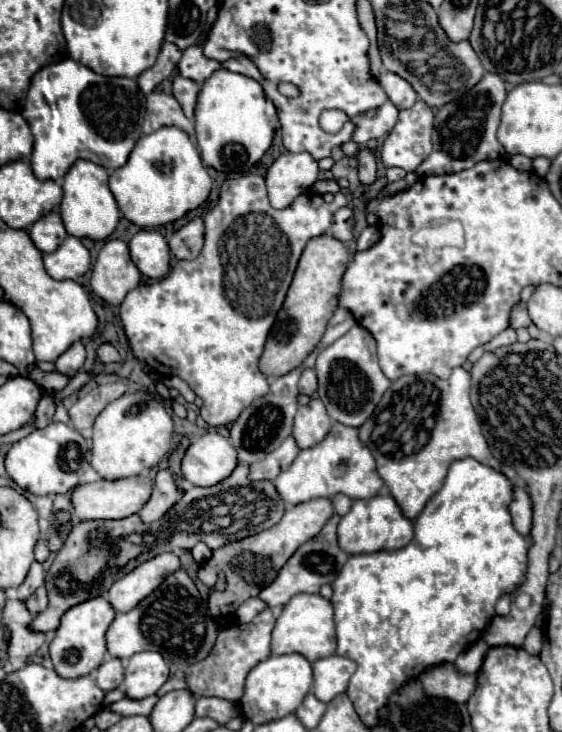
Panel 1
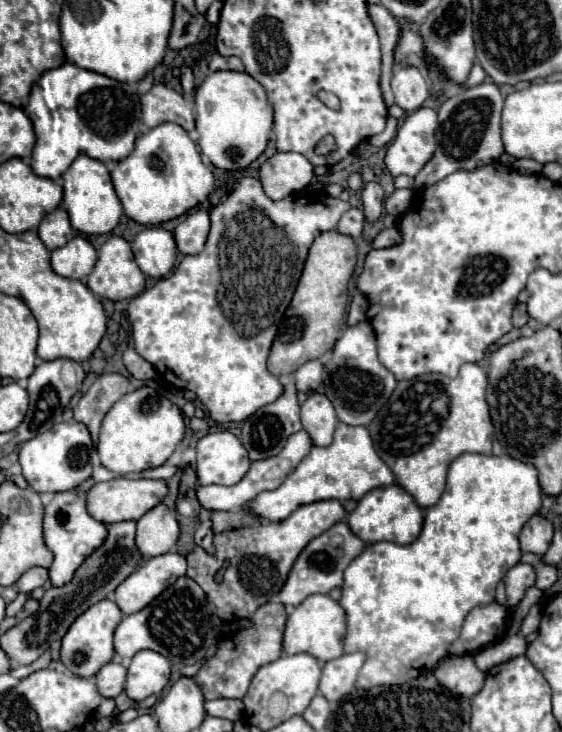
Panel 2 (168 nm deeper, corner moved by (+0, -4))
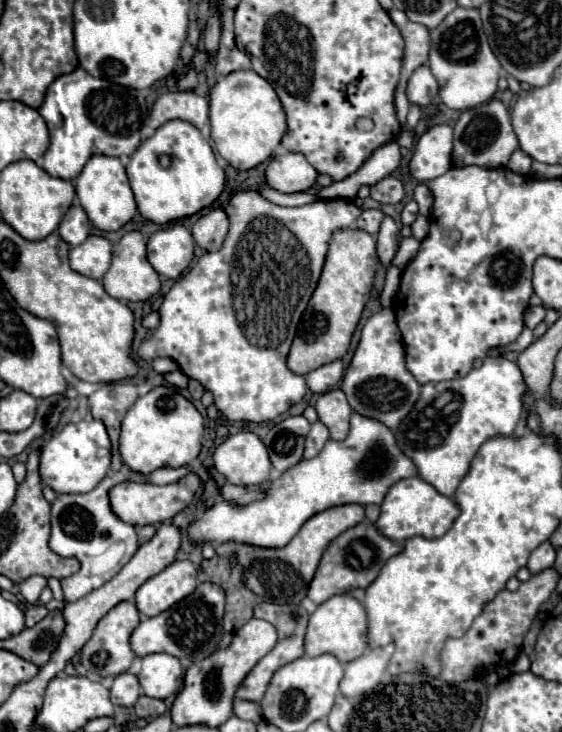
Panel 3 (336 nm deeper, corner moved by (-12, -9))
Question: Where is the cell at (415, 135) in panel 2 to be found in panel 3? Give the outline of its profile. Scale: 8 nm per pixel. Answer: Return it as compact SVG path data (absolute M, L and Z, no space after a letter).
M434 125L416 143L410 161L410 173L418 181L428 181L444 175L452 167L452 127Z

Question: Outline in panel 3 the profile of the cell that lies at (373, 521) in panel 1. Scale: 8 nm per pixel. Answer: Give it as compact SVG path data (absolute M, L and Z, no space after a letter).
M414 475L404 481L398 481L386 493L386 499L382 503L382 513L380 513L380 519L376 521L376 527L380 533L384 533L392 541L406 541L414 535L424 535L428 539L434 539L434 537L442 537L458 515L460 515L460 507L456 505L454 497L440 495L420 475Z

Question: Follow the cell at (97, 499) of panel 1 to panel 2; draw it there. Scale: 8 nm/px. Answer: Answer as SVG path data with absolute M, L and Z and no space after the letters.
M114 478L108 482L94 484L88 490L86 496L86 508L88 514L94 520L100 520L102 524L116 524L126 520L138 520L142 518L150 508L160 504L162 496L168 492L166 484L162 480L150 480L150 478Z

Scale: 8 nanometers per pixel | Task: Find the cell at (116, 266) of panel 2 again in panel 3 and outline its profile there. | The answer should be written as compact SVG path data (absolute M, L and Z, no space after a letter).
M140 231L126 233L116 245L114 245L114 257L108 273L102 279L102 285L106 293L118 301L146 301L154 297L160 291L160 277L154 271L154 267L146 259L146 241Z

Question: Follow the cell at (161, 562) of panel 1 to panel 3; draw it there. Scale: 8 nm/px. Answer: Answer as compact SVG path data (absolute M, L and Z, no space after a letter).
M174 561L136 591L138 611L152 617L170 609L174 603L188 597L188 593L194 593L198 585L196 573L190 561Z

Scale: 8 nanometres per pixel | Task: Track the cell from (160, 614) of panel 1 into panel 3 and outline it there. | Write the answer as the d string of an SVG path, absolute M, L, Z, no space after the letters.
M200 583L192 595L170 607L168 611L144 619L132 633L132 651L138 657L150 653L170 653L184 663L202 661L218 649L222 637L222 615L224 615L224 589L212 583Z

